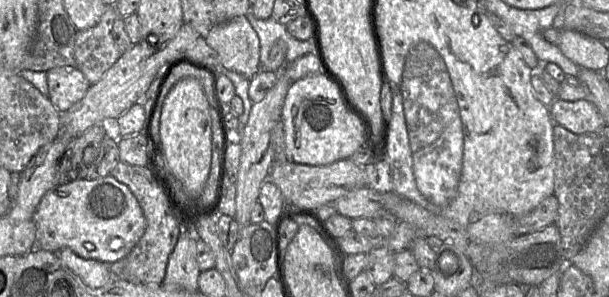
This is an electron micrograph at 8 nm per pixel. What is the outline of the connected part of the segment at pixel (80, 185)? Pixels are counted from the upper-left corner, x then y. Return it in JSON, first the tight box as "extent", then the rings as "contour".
{"extent":[33,176,146,265],"contour":[[[112,176],[93,180],[78,180],[59,185],[41,199],[33,216],[36,224],[36,244],[41,250],[56,252],[68,248],[79,257],[108,265],[126,257],[140,240],[146,229],[142,209],[129,188]]]}

